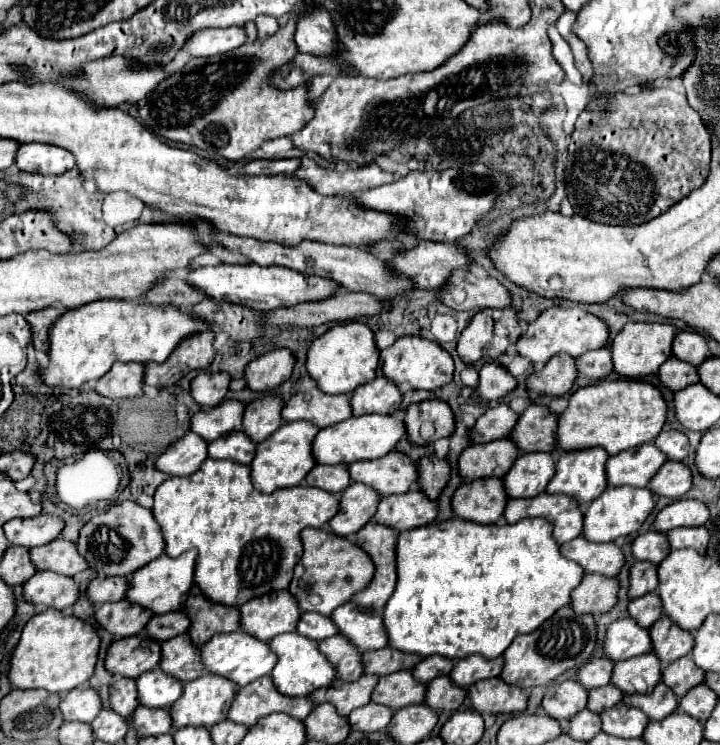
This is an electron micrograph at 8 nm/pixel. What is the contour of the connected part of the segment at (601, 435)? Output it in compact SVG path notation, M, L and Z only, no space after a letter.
M604 379L590 387L580 387L570 395L570 405L558 415L554 431L554 453L570 453L602 447L608 455L618 455L630 447L654 441L664 425L666 403L662 393L650 383L636 379Z

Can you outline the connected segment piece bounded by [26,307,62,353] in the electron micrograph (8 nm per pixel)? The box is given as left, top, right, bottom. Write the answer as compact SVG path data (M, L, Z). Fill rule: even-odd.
M50 307L50 309L42 309L42 311L34 311L26 315L26 321L30 323L32 329L32 345L36 347L36 351L44 351L50 347L48 343L48 331L50 325L54 325L54 321L62 315L62 309Z

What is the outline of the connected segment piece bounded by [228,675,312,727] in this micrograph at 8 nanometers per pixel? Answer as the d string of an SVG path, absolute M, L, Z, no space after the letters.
M266 675L246 687L238 687L228 711L228 719L252 727L258 719L276 711L288 713L290 717L302 721L312 711L312 703L308 703L304 697L286 697L278 693L272 679Z

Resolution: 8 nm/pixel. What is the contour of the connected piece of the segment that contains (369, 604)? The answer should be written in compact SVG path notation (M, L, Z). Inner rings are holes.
M366 523L356 533L356 545L368 553L376 571L366 589L354 593L350 603L370 611L382 611L396 587L396 531L378 523Z

